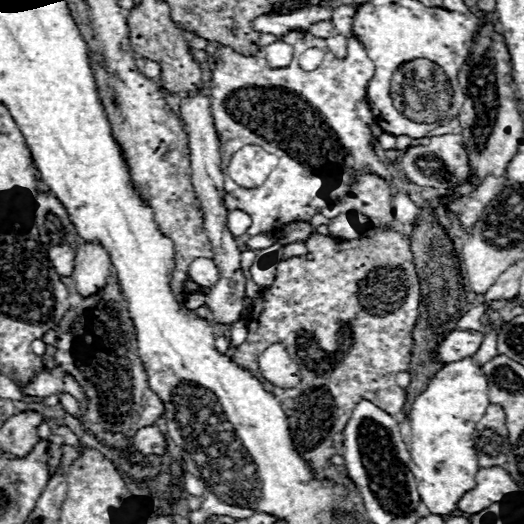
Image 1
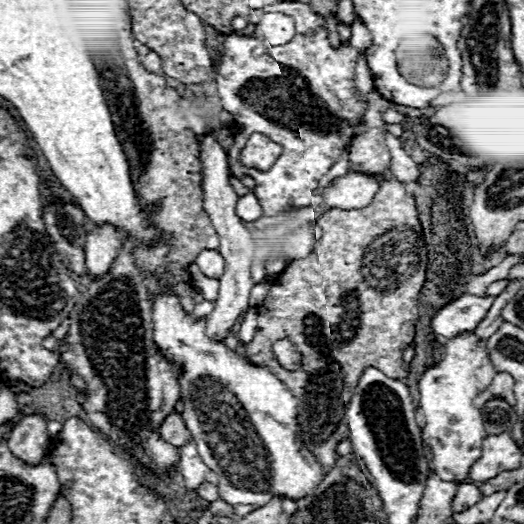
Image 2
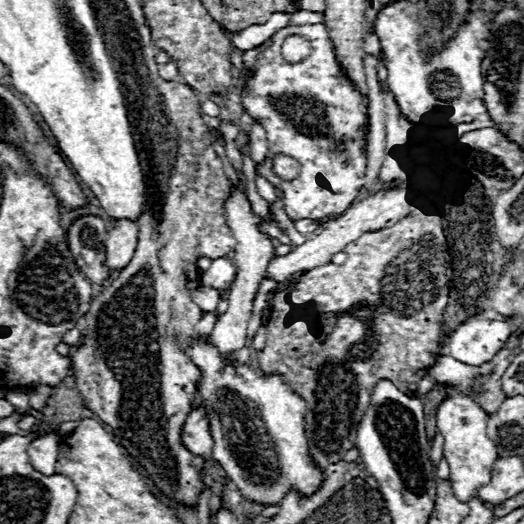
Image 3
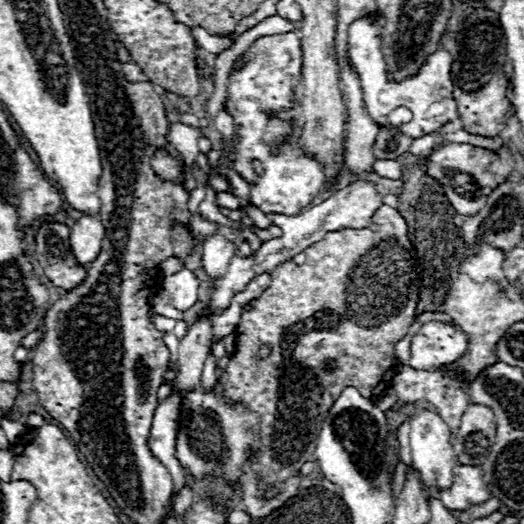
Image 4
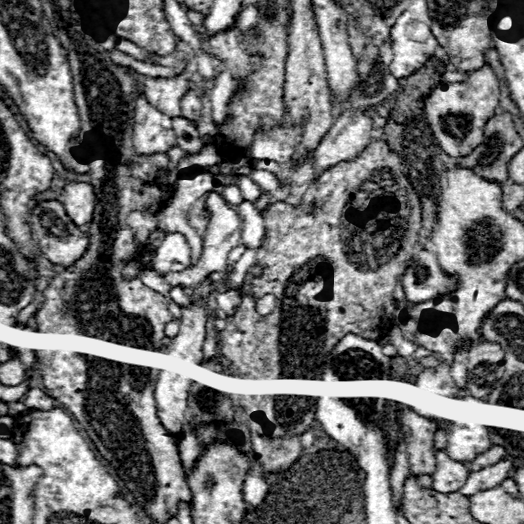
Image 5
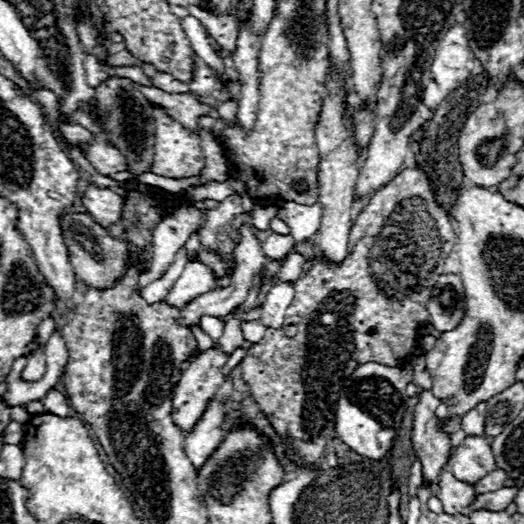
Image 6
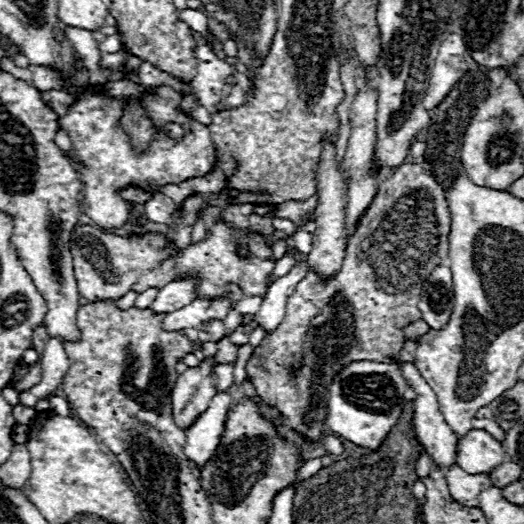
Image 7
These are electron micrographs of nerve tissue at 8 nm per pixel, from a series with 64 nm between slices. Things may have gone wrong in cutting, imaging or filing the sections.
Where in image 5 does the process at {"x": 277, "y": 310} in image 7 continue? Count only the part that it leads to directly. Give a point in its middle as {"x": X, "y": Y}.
{"x": 267, "y": 304}

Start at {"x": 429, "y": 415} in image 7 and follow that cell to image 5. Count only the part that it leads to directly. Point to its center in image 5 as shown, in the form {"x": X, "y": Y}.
{"x": 420, "y": 433}

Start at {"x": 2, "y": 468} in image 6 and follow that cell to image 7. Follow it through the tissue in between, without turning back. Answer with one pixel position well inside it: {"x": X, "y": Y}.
{"x": 19, "y": 468}

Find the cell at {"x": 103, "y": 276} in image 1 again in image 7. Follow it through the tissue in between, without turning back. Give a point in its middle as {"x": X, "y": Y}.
{"x": 93, "y": 124}

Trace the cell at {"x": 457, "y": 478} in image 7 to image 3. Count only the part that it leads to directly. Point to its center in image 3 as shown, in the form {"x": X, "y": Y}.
{"x": 479, "y": 517}

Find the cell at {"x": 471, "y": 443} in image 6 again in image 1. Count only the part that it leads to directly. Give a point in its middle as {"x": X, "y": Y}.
{"x": 494, "y": 484}

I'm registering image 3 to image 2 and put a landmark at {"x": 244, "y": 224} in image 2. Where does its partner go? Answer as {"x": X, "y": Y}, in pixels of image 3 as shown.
{"x": 262, "y": 234}

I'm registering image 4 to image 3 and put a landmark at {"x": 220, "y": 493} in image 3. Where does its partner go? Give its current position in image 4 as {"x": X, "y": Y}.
{"x": 177, "y": 499}

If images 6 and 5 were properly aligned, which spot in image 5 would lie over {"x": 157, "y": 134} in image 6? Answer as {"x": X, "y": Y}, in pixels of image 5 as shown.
{"x": 132, "y": 114}

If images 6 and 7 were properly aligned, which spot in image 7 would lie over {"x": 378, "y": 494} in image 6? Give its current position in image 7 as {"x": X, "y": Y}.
{"x": 378, "y": 490}

